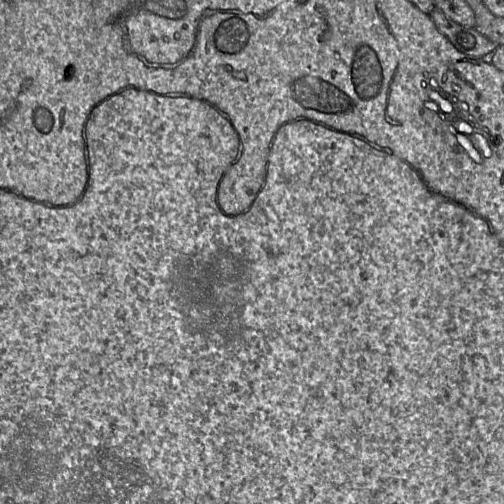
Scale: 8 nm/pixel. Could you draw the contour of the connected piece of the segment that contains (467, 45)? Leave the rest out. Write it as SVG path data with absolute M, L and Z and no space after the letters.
M437 7L429 15L439 31L462 53L481 58L488 53L494 53L499 46L474 27L454 22Z

